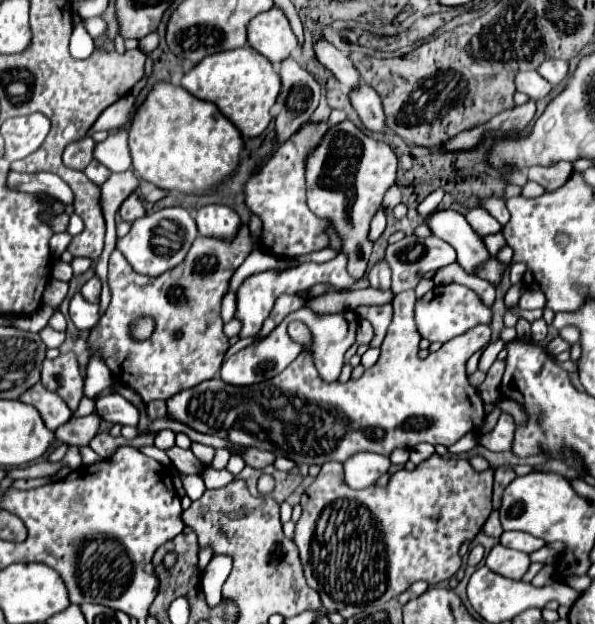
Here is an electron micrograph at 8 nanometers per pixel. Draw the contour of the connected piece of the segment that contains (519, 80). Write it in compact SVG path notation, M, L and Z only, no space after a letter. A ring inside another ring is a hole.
M518 72L514 84L516 84L518 92L524 92L534 100L546 96L550 92L550 88L552 88L550 82L542 80L542 76L538 76L538 72Z

